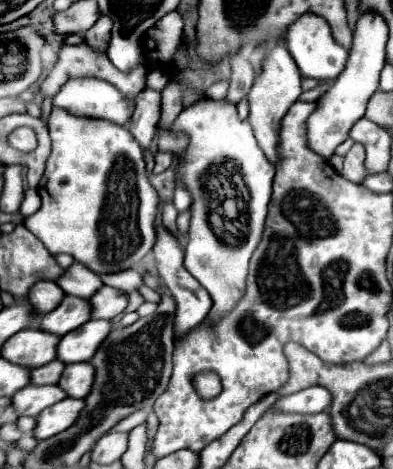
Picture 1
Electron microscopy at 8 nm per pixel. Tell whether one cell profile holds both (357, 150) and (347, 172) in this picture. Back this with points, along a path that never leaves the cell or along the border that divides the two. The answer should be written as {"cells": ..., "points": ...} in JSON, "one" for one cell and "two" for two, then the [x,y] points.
{"cells":"one","points":[[353,161]]}

